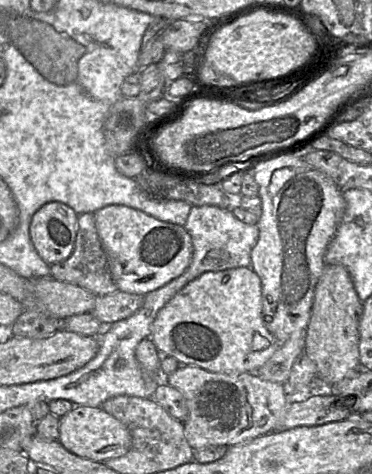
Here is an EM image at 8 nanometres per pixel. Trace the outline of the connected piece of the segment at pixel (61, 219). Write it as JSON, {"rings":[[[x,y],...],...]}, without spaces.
{"rings":[[[48,202],[33,215],[29,234],[43,261],[51,265],[68,258],[74,249],[78,214],[62,202]]]}

